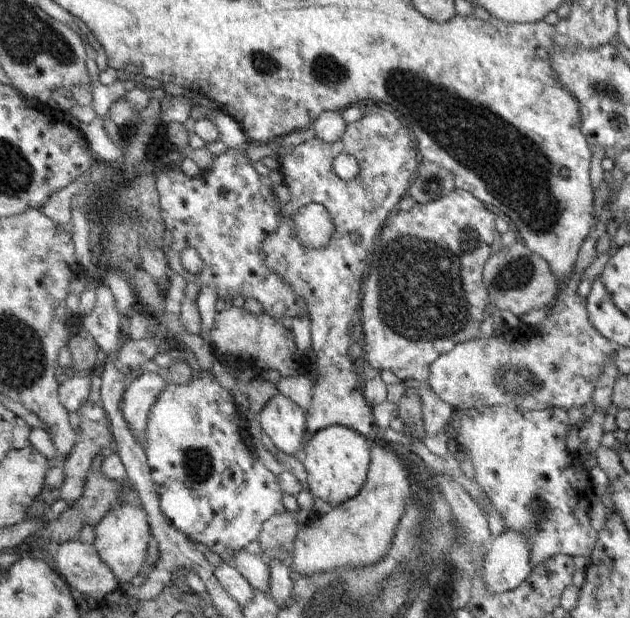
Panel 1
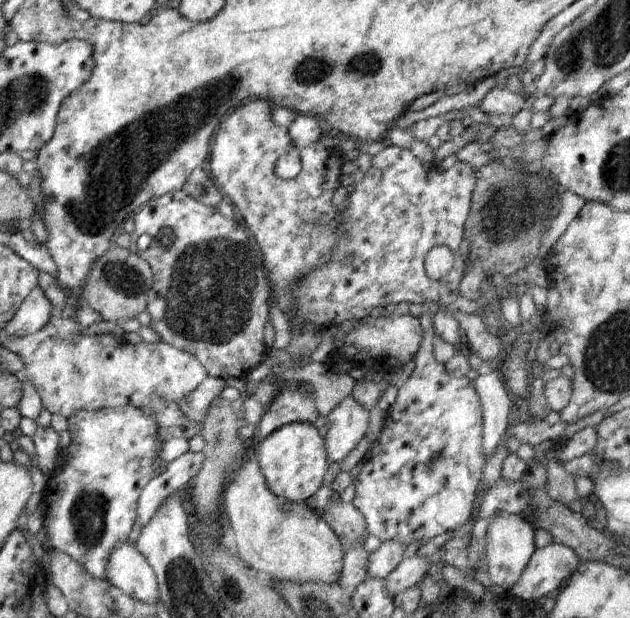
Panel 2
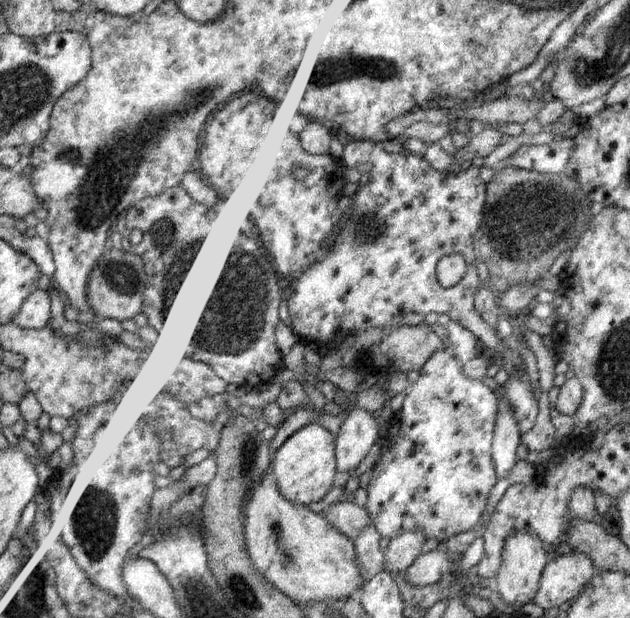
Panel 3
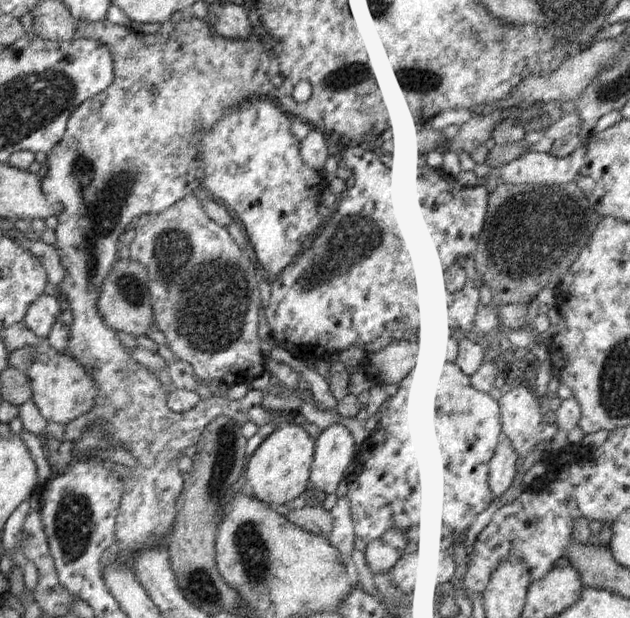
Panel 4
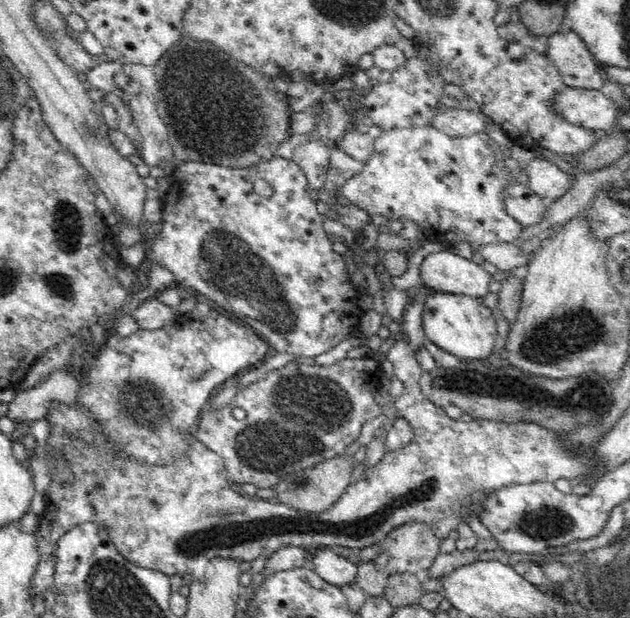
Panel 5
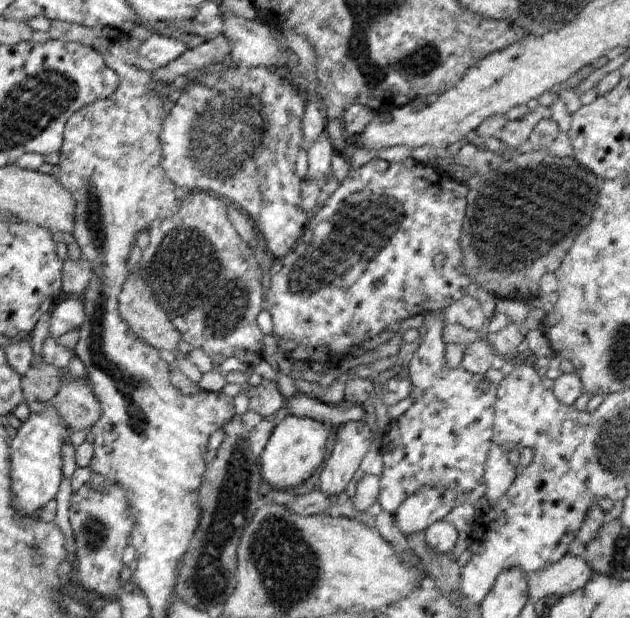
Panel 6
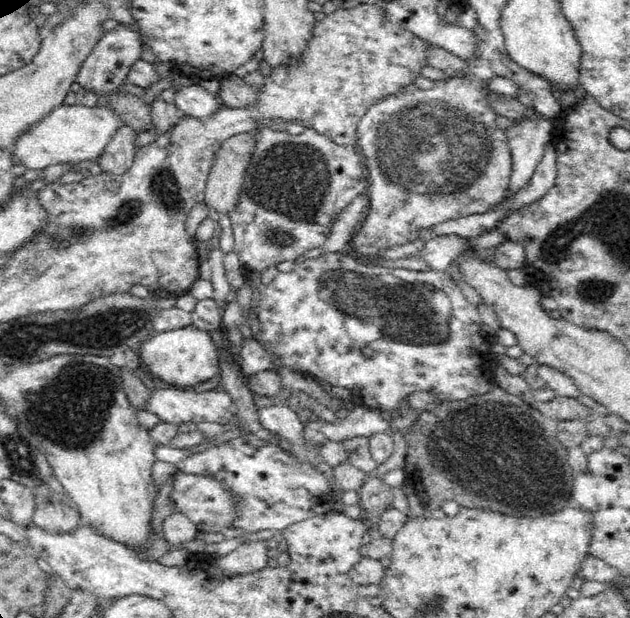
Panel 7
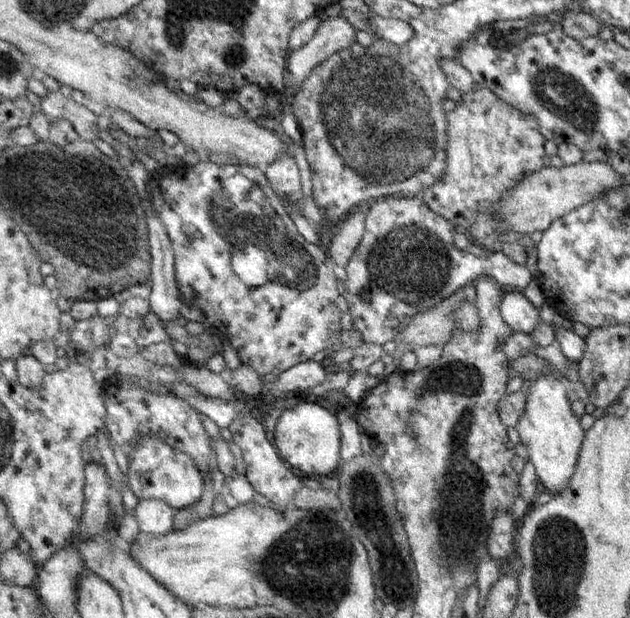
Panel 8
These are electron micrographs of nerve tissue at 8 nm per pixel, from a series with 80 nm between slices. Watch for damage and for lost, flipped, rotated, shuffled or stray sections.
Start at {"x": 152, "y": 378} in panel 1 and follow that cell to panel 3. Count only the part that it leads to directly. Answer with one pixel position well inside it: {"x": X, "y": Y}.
{"x": 507, "y": 439}

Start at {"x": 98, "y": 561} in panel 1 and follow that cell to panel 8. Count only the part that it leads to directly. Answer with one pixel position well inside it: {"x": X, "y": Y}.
{"x": 16, "y": 568}

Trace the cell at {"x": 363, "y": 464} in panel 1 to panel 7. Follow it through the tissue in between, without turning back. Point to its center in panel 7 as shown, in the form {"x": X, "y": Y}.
{"x": 185, "y": 357}

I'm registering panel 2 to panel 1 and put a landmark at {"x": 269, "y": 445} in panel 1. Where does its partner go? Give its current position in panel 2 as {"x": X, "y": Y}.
{"x": 360, "y": 445}

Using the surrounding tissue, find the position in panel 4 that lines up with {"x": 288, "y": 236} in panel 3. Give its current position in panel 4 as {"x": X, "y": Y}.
{"x": 273, "y": 241}

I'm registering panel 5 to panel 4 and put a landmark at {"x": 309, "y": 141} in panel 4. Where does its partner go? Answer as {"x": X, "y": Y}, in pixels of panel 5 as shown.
{"x": 135, "y": 324}

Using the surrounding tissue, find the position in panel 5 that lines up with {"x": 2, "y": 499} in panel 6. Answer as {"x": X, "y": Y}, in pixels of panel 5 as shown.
{"x": 516, "y": 615}

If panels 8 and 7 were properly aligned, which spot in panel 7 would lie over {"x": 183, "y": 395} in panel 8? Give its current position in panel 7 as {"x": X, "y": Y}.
{"x": 280, "y": 448}

